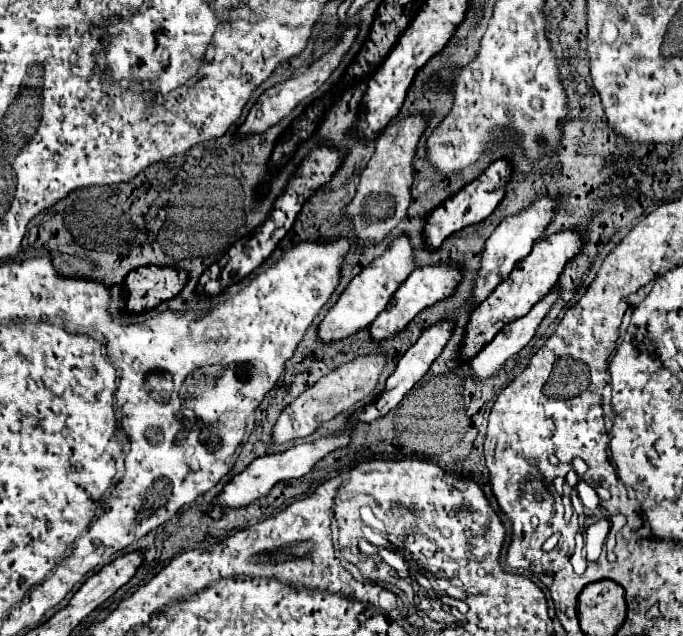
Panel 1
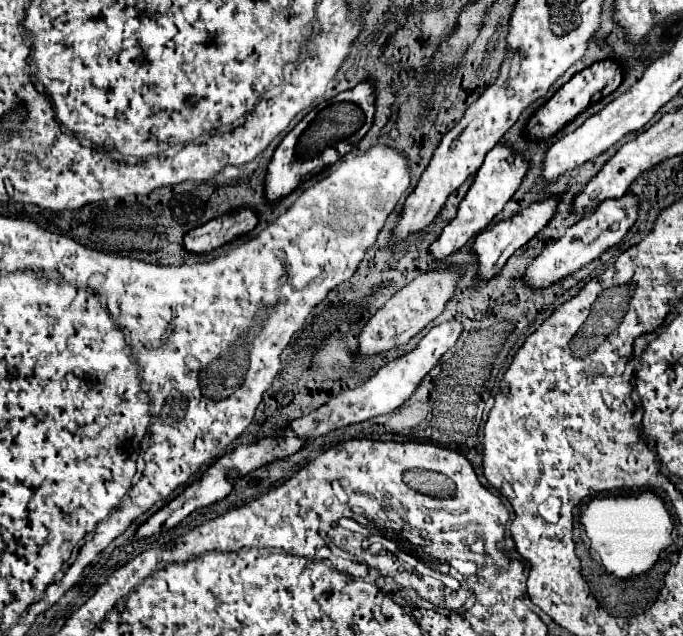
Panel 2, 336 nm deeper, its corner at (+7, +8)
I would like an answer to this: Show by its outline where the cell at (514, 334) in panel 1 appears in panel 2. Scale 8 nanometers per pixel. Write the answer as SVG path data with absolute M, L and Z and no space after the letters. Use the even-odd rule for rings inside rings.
M631 190L627 192L627 196L603 200L591 216L587 216L587 218L579 220L577 224L573 224L571 228L567 228L567 232L565 232L565 236L561 240L549 244L541 252L541 256L537 256L533 260L533 264L527 268L527 274L523 276L523 282L527 286L531 286L531 288L545 288L545 286L555 284L561 278L577 272L585 264L589 264L595 258L599 258L607 248L619 244L621 238L635 224L637 212L639 212L639 198Z

